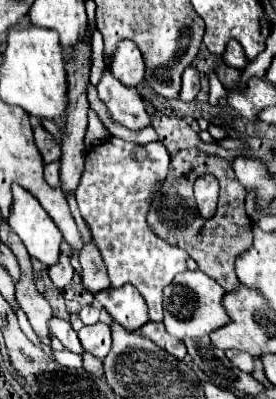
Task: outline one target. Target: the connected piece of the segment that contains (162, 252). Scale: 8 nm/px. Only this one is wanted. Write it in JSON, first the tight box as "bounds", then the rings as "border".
{"bounds":[75,138,187,320],"border":[[[111,138],[85,158],[85,170],[75,190],[79,210],[87,222],[101,256],[107,264],[113,288],[133,284],[149,306],[149,320],[163,320],[163,288],[173,276],[185,272],[187,252],[169,246],[147,226],[147,208],[151,196],[159,190],[169,170],[169,152],[161,142],[135,144]]]}

